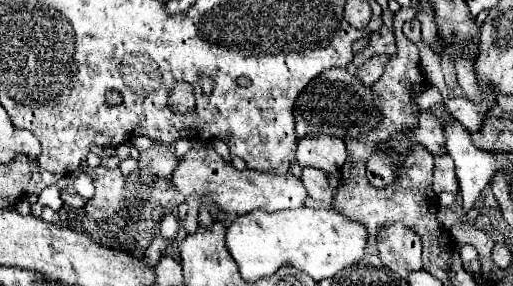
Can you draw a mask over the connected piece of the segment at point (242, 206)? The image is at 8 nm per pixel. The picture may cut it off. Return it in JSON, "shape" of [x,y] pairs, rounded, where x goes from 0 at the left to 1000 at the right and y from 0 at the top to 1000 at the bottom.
{"shape":[[[384,497],[349,566],[345,594],[333,615],[337,657],[357,678],[372,685],[384,678],[388,692],[407,685],[415,713],[439,748],[481,748],[489,734],[520,734],[520,741],[540,741],[540,734],[563,734],[563,727],[583,727],[595,713],[598,664],[583,622],[571,608],[544,615],[544,608],[520,608],[505,594],[462,594],[450,573],[442,573],[407,497]]]}

